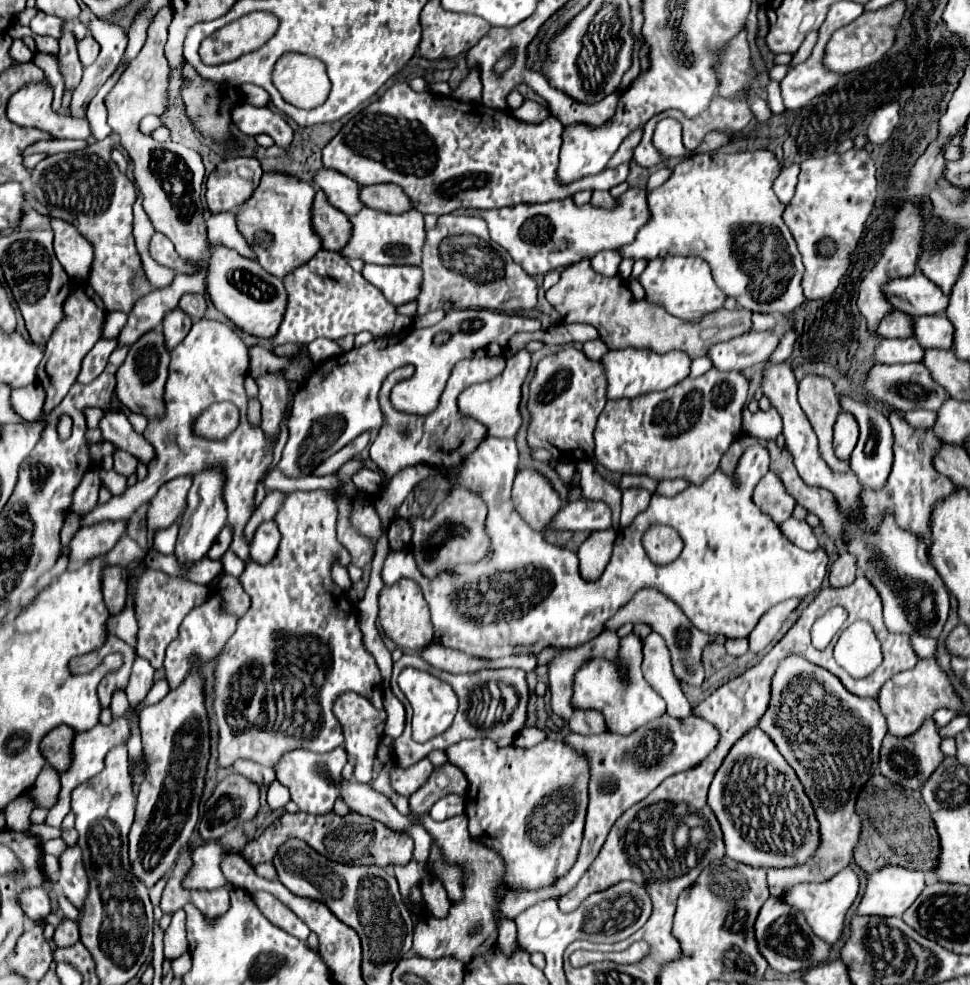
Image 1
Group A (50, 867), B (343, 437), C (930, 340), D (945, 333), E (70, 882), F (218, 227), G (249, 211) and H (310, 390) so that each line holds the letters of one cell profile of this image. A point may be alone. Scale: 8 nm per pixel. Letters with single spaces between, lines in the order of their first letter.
A
B H
C D
E
F
G

